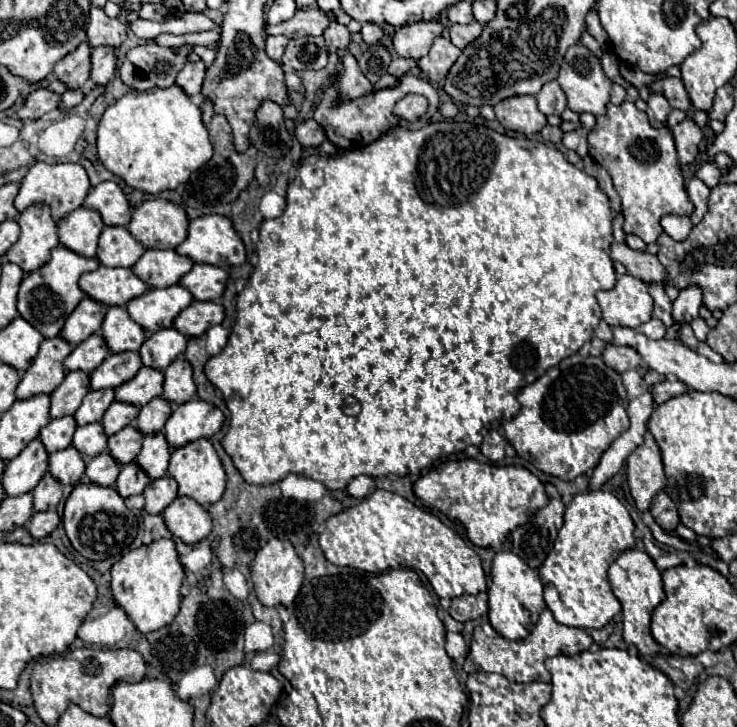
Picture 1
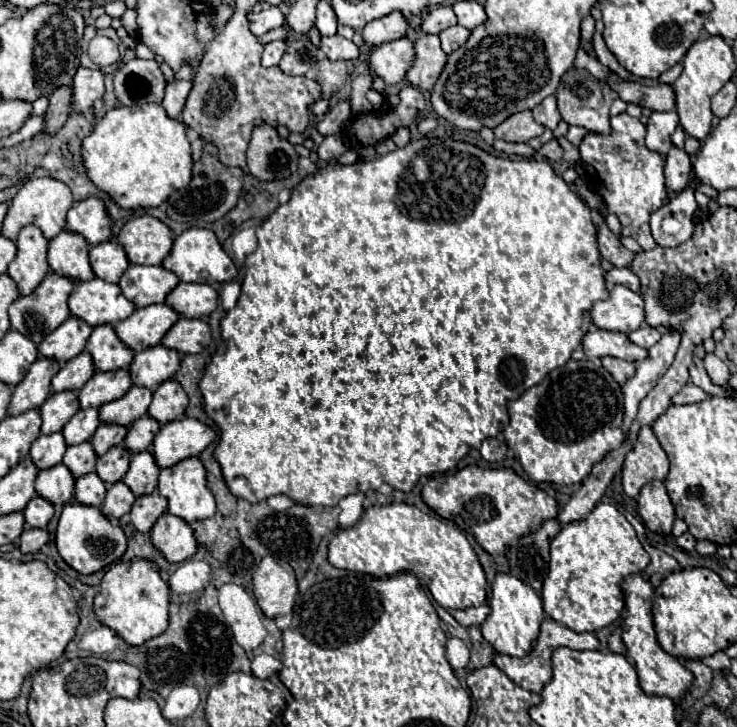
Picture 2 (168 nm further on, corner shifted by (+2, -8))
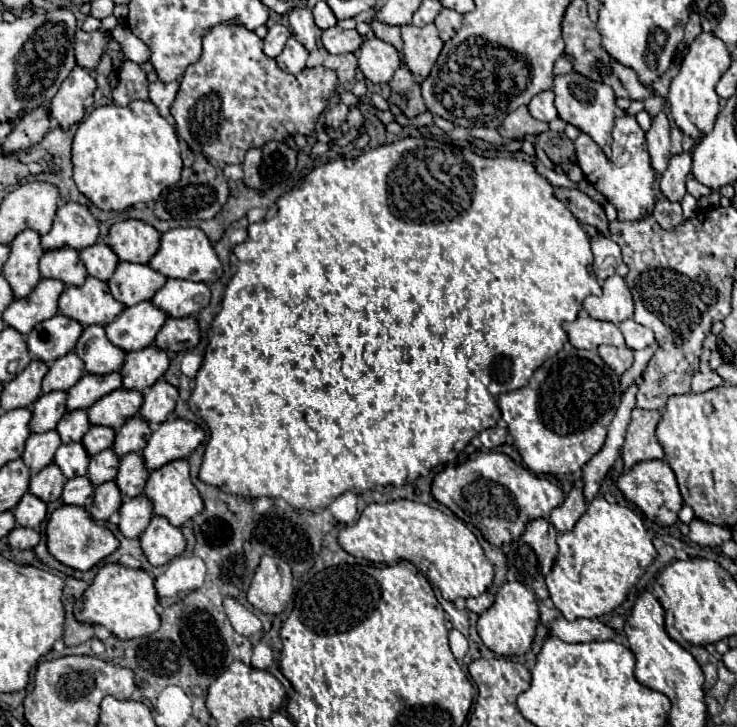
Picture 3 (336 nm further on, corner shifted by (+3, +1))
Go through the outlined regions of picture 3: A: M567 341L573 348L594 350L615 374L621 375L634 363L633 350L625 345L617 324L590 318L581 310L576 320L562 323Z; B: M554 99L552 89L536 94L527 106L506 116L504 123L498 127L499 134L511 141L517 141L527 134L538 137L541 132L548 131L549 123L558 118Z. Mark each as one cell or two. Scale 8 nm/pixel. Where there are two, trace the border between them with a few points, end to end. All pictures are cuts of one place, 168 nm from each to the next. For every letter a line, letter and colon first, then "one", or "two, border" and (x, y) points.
A: two, border (624, 345), (602, 344), (597, 349)
B: two, border (527, 106), (529, 113), (533, 117), (548, 123)

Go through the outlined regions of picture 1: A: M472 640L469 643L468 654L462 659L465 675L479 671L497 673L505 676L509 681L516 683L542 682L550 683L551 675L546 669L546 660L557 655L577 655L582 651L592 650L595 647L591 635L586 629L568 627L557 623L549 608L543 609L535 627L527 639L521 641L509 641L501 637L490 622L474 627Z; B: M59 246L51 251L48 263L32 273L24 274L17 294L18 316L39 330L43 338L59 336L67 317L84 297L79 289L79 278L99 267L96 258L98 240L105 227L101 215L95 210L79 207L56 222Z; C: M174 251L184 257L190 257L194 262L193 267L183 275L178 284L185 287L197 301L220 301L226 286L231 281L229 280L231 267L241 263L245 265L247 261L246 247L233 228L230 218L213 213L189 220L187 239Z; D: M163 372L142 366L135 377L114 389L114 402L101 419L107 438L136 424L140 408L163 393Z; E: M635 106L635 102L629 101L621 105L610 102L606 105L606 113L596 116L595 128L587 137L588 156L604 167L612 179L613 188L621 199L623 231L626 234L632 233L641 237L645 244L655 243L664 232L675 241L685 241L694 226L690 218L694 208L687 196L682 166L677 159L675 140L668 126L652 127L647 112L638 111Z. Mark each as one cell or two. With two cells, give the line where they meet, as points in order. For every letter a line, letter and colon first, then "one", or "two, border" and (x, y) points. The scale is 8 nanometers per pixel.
A: one
B: two, border (59, 244), (64, 245), (81, 256), (95, 258)
C: two, border (194, 263), (213, 264), (229, 271)
D: two, border (114, 401), (129, 402), (140, 407)
E: two, border (689, 216), (672, 213), (665, 214), (659, 220), (660, 226), (664, 231)

